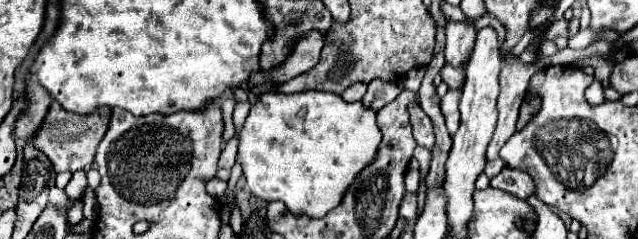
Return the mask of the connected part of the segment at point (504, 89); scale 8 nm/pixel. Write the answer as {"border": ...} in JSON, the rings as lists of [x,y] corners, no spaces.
{"border":[[[598,41],[591,44],[586,49],[573,51],[573,49],[559,50],[553,57],[545,57],[544,55],[538,55],[531,65],[523,65],[519,63],[519,59],[513,59],[513,55],[507,55],[503,57],[503,67],[501,67],[501,75],[499,75],[499,81],[501,81],[501,93],[499,93],[497,99],[497,129],[495,129],[495,135],[487,147],[487,165],[485,165],[484,173],[487,177],[495,177],[501,173],[501,169],[505,167],[506,163],[501,157],[499,157],[499,149],[501,145],[505,145],[505,141],[509,141],[509,137],[515,133],[515,123],[517,123],[517,115],[519,115],[519,107],[523,103],[523,97],[525,97],[525,91],[527,91],[527,83],[529,83],[529,77],[533,77],[533,73],[537,73],[539,69],[547,67],[547,65],[561,65],[561,63],[573,63],[575,59],[591,56],[595,53],[603,55],[607,61],[614,62],[616,52],[611,53],[611,47],[613,45],[606,41]]]}

